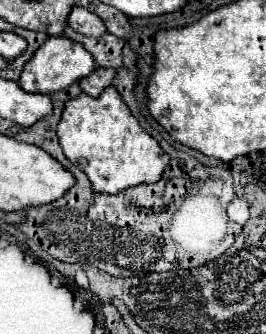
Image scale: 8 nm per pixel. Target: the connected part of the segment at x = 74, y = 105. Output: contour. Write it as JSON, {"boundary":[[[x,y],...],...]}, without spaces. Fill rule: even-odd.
{"boundary":[[[108,86],[100,98],[80,94],[68,100],[58,124],[58,138],[66,158],[86,172],[94,190],[104,194],[118,194],[138,184],[154,184],[170,164],[170,156],[140,126],[114,86]]]}

